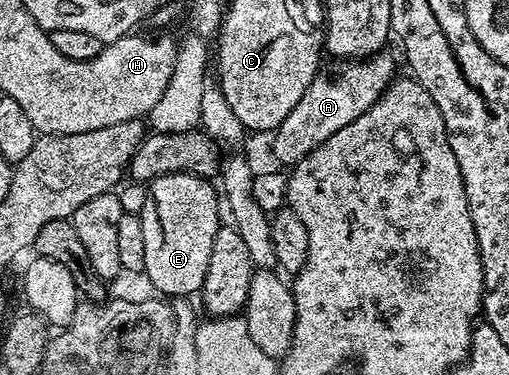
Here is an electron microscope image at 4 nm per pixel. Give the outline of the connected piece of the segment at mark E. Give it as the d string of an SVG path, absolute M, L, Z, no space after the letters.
M168 173L148 182L147 200L140 213L143 223L143 273L161 292L158 294L172 299L200 292L210 262L211 246L221 226L219 207L219 193L214 182L193 173Z

